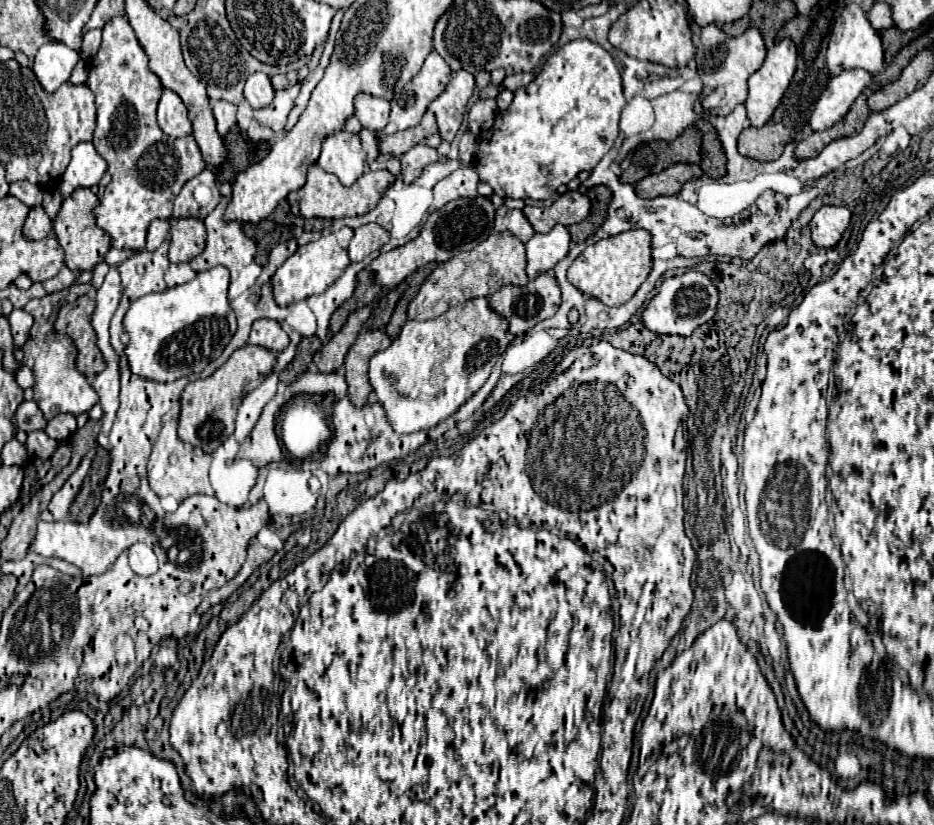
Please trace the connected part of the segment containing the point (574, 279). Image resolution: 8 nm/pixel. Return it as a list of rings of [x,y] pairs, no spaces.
[[[636,228],[590,244],[568,268],[568,280],[582,294],[598,298],[606,306],[620,306],[634,296],[634,292],[646,280],[650,268],[650,232]]]

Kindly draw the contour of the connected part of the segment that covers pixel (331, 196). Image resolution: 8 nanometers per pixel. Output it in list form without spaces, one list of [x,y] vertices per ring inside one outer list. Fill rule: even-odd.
[[[316,162],[308,166],[308,180],[306,184],[296,190],[290,192],[288,202],[292,208],[292,214],[300,216],[300,218],[346,218],[346,216],[362,216],[366,212],[370,212],[380,194],[394,182],[394,176],[388,170],[376,170],[376,172],[364,172],[352,186],[342,186],[336,176],[324,172]]]

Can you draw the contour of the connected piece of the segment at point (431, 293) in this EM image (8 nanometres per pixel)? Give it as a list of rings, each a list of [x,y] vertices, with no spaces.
[[[492,232],[484,242],[480,242],[470,252],[460,252],[448,262],[438,264],[438,268],[420,286],[420,292],[408,306],[408,320],[430,320],[444,314],[448,308],[458,306],[466,300],[490,296],[506,284],[524,286],[526,280],[526,252],[524,244],[510,232]]]

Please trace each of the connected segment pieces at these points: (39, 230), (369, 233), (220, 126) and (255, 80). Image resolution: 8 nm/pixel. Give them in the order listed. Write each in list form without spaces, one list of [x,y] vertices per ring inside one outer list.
[[[42,204],[32,206],[24,224],[24,236],[30,240],[40,240],[46,238],[50,232],[52,232],[52,220],[48,218],[44,206]]]
[[[366,224],[354,230],[354,238],[348,246],[348,256],[352,262],[360,262],[364,256],[380,250],[390,240],[390,234],[380,224]]]
[[[220,100],[220,102],[214,102],[212,112],[214,112],[214,118],[216,118],[216,130],[224,138],[226,132],[236,124],[236,106]]]
[[[254,72],[248,76],[244,84],[244,98],[252,108],[266,108],[272,102],[272,96],[274,96],[274,88],[266,74]]]

